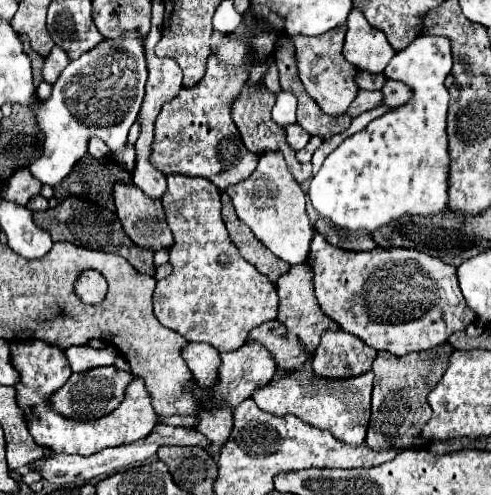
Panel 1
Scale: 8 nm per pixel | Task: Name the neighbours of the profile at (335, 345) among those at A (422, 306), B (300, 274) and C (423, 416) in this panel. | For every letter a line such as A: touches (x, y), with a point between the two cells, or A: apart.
A: touches (360, 339)
B: touches (322, 335)
C: touches (373, 360)

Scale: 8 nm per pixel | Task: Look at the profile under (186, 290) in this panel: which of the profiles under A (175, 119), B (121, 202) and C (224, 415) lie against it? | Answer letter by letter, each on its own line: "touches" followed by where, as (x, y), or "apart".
A: touches (197, 176)
B: touches (168, 225)
C: touches (234, 349)

